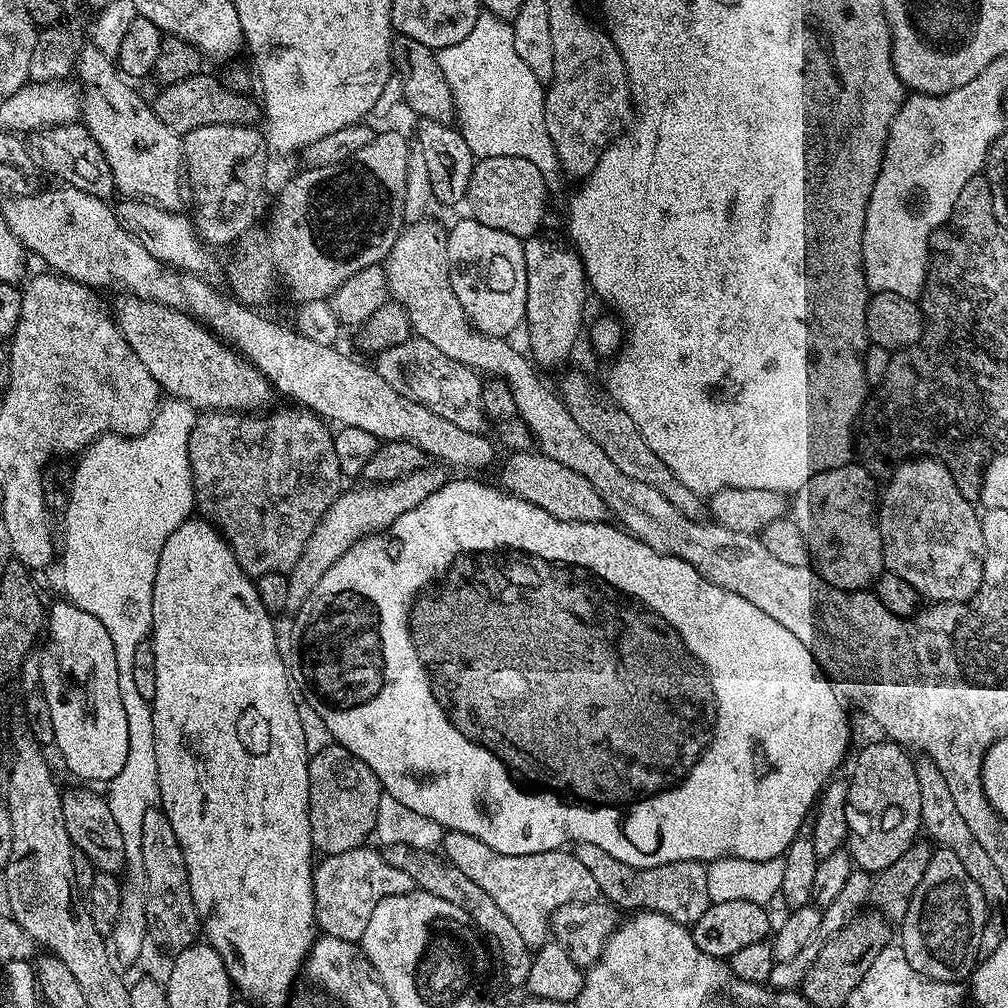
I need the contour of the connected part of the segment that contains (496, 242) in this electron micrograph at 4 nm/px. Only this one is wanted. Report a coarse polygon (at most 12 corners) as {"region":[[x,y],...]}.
{"region":[[465,218],[448,228],[450,278],[472,327],[525,323],[521,237]]}

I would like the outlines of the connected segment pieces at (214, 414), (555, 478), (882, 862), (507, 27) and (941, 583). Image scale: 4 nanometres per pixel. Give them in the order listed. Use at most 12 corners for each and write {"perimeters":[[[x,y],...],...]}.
{"perimeters":[[[309,408],[209,411],[195,511],[247,576],[292,571],[342,491]],[[539,450],[513,451],[499,487],[562,522],[602,524],[602,494]],[[887,738],[847,777],[846,851],[859,871],[921,835],[913,757]],[[481,11],[436,57],[473,157],[556,186],[546,88],[511,23]],[[901,460],[878,500],[885,569],[925,601],[980,588],[977,505],[941,460]]]}

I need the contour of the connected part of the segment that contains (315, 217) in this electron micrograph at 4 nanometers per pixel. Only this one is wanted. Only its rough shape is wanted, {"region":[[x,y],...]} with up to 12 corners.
{"region":[[409,137],[297,171],[228,272],[328,300],[406,224]]}

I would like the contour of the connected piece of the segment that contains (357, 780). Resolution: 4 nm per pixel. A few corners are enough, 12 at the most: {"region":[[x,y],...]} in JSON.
{"region":[[335,742],[311,753],[313,849],[367,845],[380,780]]}

